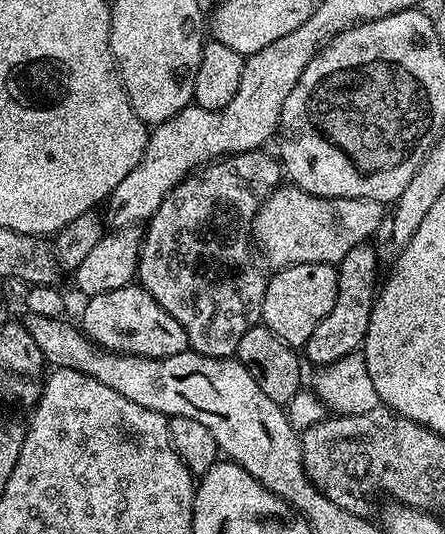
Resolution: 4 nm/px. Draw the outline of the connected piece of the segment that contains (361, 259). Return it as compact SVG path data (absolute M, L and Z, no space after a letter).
M364 244L353 248L348 255L337 263L339 271L337 276L337 300L333 300L333 308L329 308L329 316L325 316L325 320L321 320L321 324L317 324L317 328L313 328L313 336L309 336L309 340L301 347L305 358L305 353L307 353L308 360L312 362L312 367L328 366L337 360L341 360L341 356L349 356L362 347L365 332L369 328L371 309L375 306L377 285L381 280L381 274L379 278L379 258L375 255L373 247L374 245Z

